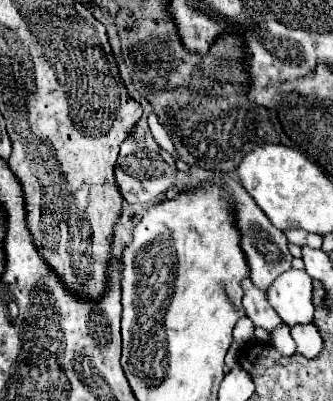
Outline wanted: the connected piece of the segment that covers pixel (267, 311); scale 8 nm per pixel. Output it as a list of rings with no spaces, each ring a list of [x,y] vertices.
[[[244,280],[242,288],[244,288],[244,310],[246,316],[254,322],[254,326],[264,328],[266,332],[274,332],[276,328],[284,326],[282,318],[278,318],[270,302],[266,302],[266,294],[262,290],[258,290],[250,280]]]

